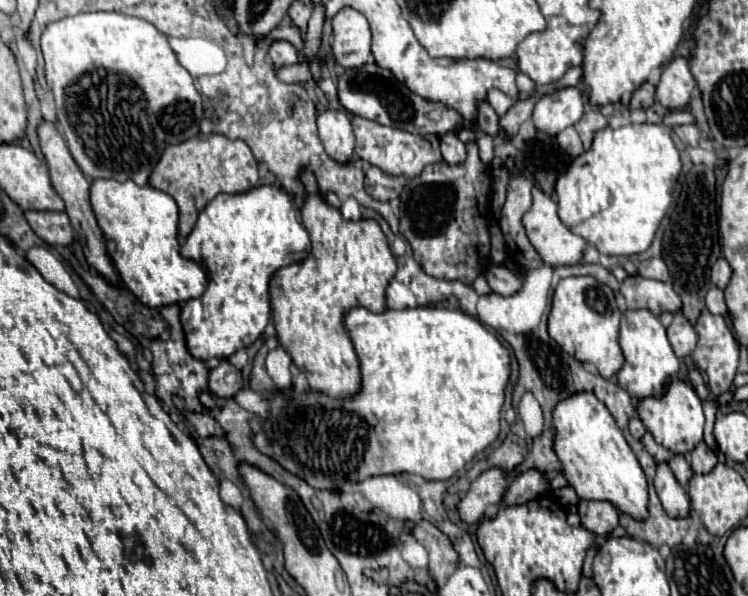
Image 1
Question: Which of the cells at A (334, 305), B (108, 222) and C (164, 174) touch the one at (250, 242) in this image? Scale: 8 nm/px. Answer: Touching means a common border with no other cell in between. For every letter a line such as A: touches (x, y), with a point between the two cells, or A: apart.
A: touches (290, 263)
B: touches (201, 268)
C: touches (212, 199)

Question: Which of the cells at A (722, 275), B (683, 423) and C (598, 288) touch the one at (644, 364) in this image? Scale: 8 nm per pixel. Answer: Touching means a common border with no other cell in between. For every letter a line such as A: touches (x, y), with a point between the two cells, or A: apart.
A: apart
B: touches (659, 394)
C: touches (619, 345)

